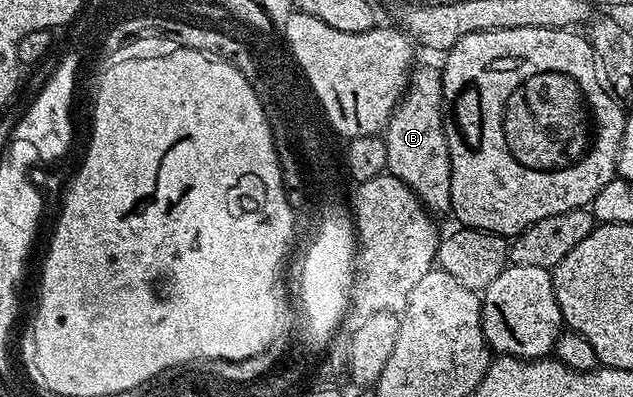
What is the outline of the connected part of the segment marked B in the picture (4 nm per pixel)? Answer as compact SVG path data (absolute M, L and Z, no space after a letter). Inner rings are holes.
M412 69L407 89L385 127L386 173L400 178L419 197L432 215L447 214L451 208L451 161L443 127L443 76L438 69Z

